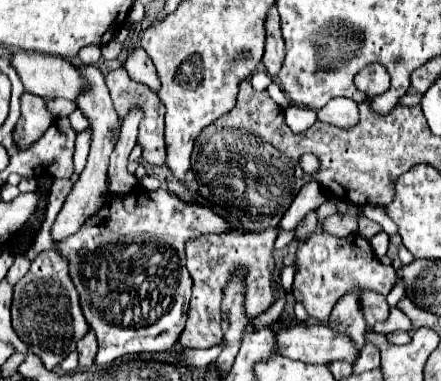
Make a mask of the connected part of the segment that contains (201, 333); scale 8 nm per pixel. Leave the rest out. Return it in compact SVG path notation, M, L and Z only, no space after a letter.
M280 228L264 230L264 232L246 232L246 234L204 234L196 240L190 240L186 246L186 268L192 276L192 300L188 310L188 322L180 336L180 344L186 348L212 348L222 342L220 328L220 298L222 288L230 280L230 274L240 268L246 270L246 314L248 318L256 318L266 312L274 302L274 246Z

